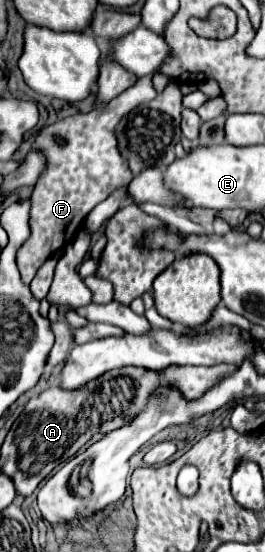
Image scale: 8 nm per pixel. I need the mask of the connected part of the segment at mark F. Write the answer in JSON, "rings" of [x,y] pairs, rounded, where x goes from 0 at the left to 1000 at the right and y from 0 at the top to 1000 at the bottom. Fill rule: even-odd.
{"rings":[[[574,136],[558,139],[528,139],[498,158],[483,158],[460,172],[445,172],[438,179],[423,179],[408,190],[392,194],[362,194],[347,197],[340,205],[287,205],[272,212],[249,212],[249,216],[226,216],[196,226],[174,226],[151,234],[151,241],[136,245],[128,259],[121,259],[121,270],[113,274],[143,274],[174,284],[174,303],[166,303],[166,313],[151,313],[151,328],[136,328],[136,339],[121,346],[121,357],[113,357],[113,429],[91,437],[91,444],[75,447],[75,455],[60,458],[60,476],[68,476],[68,487],[75,487],[75,498],[83,498],[83,509],[106,516],[136,491],[151,487],[151,480],[196,462],[211,458],[219,451],[242,451],[279,429],[287,422],[302,418],[325,389],[377,368],[392,364],[430,342],[460,339],[460,335],[483,335],[498,328],[498,310],[483,303],[483,288],[468,288],[445,274],[445,259],[438,259],[438,223],[453,223],[453,216],[513,197],[528,187],[558,187],[566,179],[589,176],[589,161],[574,158]],[[204,245],[234,245],[249,252],[249,263],[242,266],[219,266],[204,259]]]}

